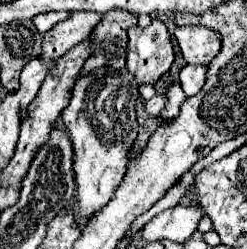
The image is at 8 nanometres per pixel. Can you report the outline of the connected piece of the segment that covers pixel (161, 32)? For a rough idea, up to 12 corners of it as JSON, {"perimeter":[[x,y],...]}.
{"perimeter":[[163,21],[131,27],[127,69],[157,83],[173,65]]}

